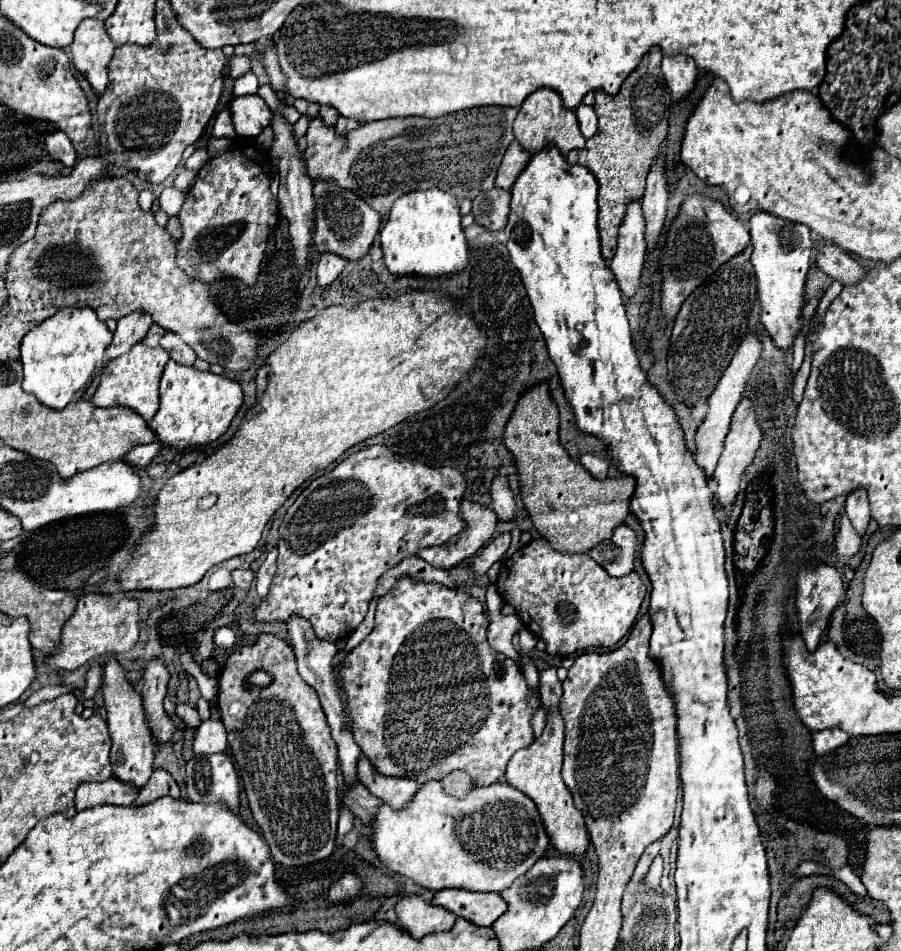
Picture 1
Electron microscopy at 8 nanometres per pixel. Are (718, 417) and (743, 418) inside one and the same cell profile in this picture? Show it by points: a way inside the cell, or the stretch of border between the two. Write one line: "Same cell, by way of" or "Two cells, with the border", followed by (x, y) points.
Two cells, with the border (712, 482), (712, 475), (717, 467), (719, 456), (723, 451), (733, 414), (744, 396)

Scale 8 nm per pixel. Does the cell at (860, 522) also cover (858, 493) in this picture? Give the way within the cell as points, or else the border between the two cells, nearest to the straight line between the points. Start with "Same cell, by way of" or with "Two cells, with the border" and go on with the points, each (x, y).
Same cell, by way of (863, 495)

